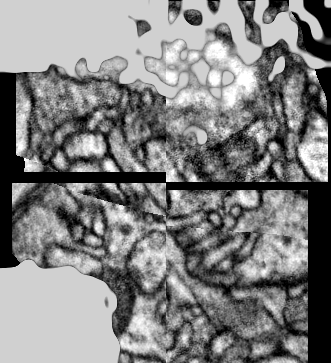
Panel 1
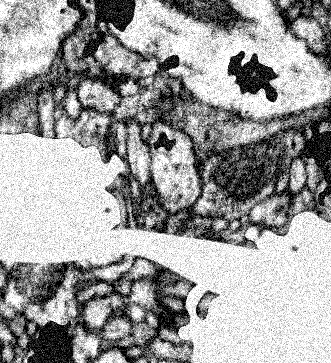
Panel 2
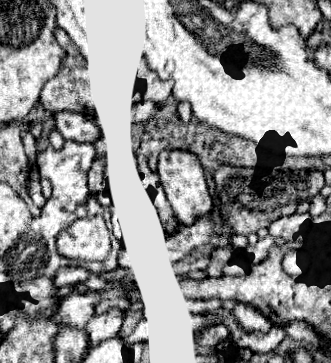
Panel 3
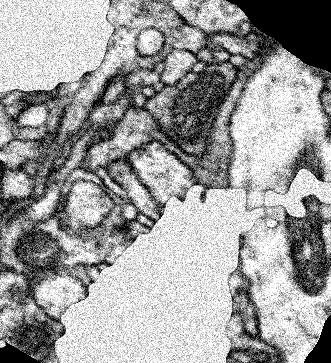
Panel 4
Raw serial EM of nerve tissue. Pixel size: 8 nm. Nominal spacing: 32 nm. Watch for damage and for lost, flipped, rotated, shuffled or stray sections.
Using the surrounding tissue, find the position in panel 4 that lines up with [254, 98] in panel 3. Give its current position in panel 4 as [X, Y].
[270, 161]

